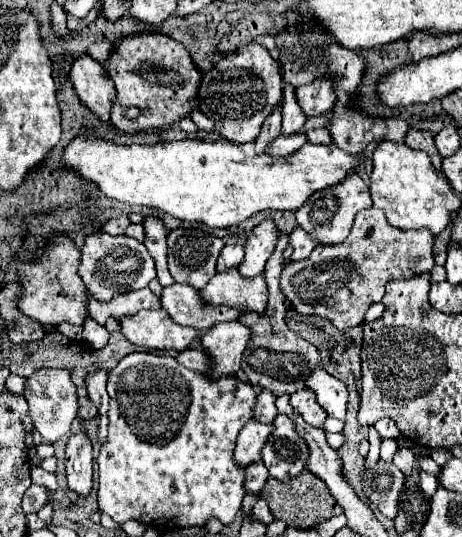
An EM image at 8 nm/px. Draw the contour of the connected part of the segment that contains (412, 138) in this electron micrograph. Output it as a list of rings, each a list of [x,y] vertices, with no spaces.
[[[410,128],[404,142],[406,142],[410,148],[424,150],[424,152],[430,156],[434,168],[438,168],[438,170],[442,168],[442,156],[438,154],[438,150],[436,150],[436,146],[434,146],[434,136],[432,136],[432,134],[428,134],[428,132],[424,132],[424,130],[414,130],[414,128]]]

